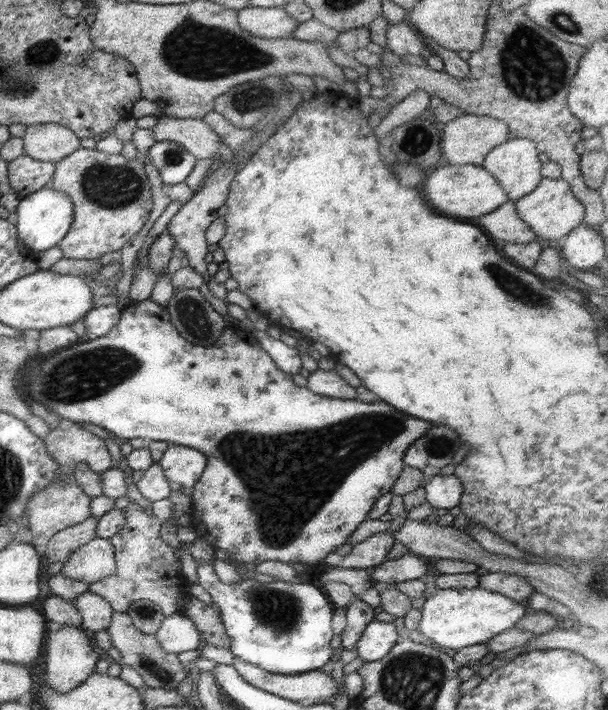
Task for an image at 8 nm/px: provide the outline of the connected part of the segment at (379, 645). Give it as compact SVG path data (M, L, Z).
M385 617L374 619L355 643L357 657L364 662L375 662L383 658L398 641L399 637L391 619Z

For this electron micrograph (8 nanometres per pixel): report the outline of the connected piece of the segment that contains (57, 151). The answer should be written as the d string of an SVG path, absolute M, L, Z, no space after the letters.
M47 123L26 126L23 155L41 162L59 162L80 148L80 139L64 126Z

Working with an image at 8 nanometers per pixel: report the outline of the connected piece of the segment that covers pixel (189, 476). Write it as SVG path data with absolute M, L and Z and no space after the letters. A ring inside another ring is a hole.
M169 444L157 464L167 481L177 483L183 490L190 491L200 480L206 460L198 450Z

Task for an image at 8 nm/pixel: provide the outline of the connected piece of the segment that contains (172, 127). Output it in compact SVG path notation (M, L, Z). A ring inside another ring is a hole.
M162 115L153 125L153 139L156 142L168 141L181 146L197 160L211 158L218 153L221 137L217 136L201 119L173 118Z

